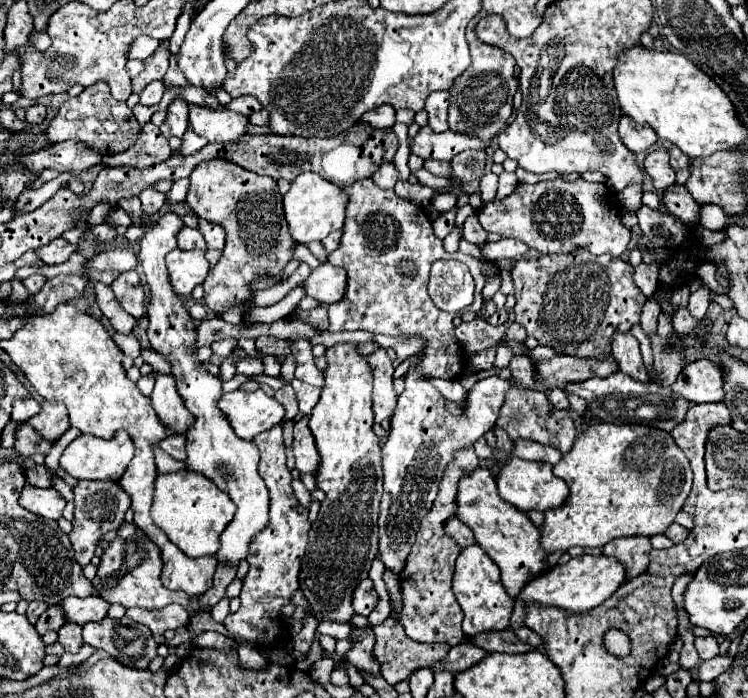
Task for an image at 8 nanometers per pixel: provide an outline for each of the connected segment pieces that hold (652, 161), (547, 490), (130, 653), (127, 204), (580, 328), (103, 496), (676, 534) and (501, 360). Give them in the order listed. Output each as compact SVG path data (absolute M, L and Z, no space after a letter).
M665 148L651 150L645 156L643 168L653 178L653 184L655 184L655 192L657 194L661 194L669 184L675 184L675 172L673 172L673 168L669 164L669 154L667 154Z
M495 428L493 432L497 434L497 448L511 454L511 462L503 464L503 468L501 468L499 476L497 476L497 488L499 488L501 498L505 502L513 504L515 508L519 508L521 512L529 512L529 510L547 512L547 510L559 508L561 502L565 502L567 496L569 496L569 486L551 472L551 464L517 460L517 456L513 456L513 440L509 440L503 432L499 432L499 428Z
M123 616L119 620L115 618L103 618L101 622L89 622L83 626L83 634L85 634L85 642L99 648L99 650L105 650L109 652L113 658L117 658L121 664L125 666L131 666L131 668L141 668L141 670L147 670L149 662L157 656L157 640L153 638L151 630L133 622L131 618Z
M133 196L133 198L123 198L119 204L119 208L123 208L127 214L133 216L135 224L141 222L141 216L143 216L143 210L141 210L141 202L139 202L139 196Z
M573 250L569 254L539 254L539 252L529 252L525 258L517 260L515 262L515 268L513 268L513 284L515 284L515 296L517 296L517 304L513 308L515 312L515 322L521 324L529 336L537 338L539 344L545 344L545 346L551 346L555 352L559 354L569 354L569 356L577 356L577 358L607 358L611 354L611 336L615 332L629 332L629 328L633 324L639 324L639 316L641 316L641 308L645 304L645 296L641 294L641 290L635 286L633 282L633 266L629 262L625 262L623 258L613 258L611 254L601 254L601 256L595 256L595 254L589 254L589 250Z
M77 482L73 486L75 494L75 512L73 512L73 532L69 534L75 550L75 558L81 566L87 566L95 554L99 536L117 530L121 526L125 512L131 506L129 494L117 482Z
M673 522L673 524L665 530L665 536L667 536L667 538L671 538L671 540L677 544L677 542L683 542L683 540L689 536L689 530Z
M499 344L499 348L497 348L497 358L495 358L495 362L493 362L493 368L497 368L497 370L507 368L511 356L513 356L511 350L509 350L505 344Z

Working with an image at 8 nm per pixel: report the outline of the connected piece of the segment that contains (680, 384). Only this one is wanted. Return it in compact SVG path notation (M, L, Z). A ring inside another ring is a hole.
M703 358L685 366L685 370L681 370L679 378L671 386L671 390L695 404L721 402L725 398L723 382L723 366Z

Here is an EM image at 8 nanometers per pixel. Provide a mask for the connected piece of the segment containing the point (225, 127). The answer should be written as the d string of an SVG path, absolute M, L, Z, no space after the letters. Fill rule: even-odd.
M205 106L189 108L189 124L195 134L205 136L209 142L239 142L247 134L249 116L231 110L211 110Z

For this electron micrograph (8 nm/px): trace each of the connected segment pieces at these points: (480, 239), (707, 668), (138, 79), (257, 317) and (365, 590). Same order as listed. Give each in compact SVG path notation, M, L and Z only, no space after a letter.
M471 214L467 218L467 222L463 224L463 238L475 246L485 246L487 240L487 232L481 228L481 224L477 222L477 214Z
M715 656L711 660L705 660L699 664L699 680L703 682L713 682L719 674L723 674L729 668L731 658L723 658L723 656Z
M159 46L159 48L145 60L143 72L133 78L133 92L139 94L147 84L151 84L151 82L155 82L155 80L163 80L167 68L169 68L169 50L163 48L163 46Z
M295 286L281 302L273 304L273 306L267 306L267 308L259 308L253 310L251 318L253 322L275 322L275 320L281 320L281 318L287 318L299 304L299 300L305 296L305 286Z
M365 578L353 592L353 610L361 616L369 616L373 612L373 608L377 606L377 602L379 602L379 596L373 588L373 582L369 578Z

